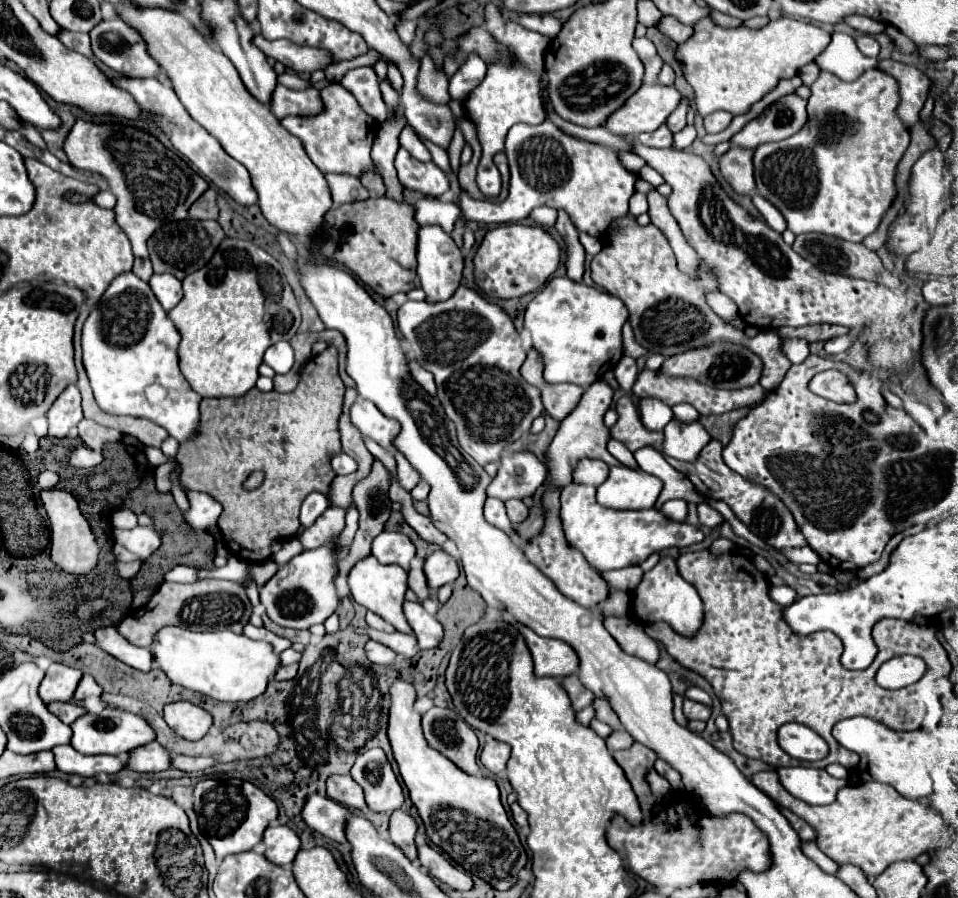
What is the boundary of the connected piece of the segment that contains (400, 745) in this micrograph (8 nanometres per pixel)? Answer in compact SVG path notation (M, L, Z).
M405 681L393 683L391 709L389 709L389 741L393 747L393 755L399 765L401 777L409 789L409 797L415 803L415 807L419 809L419 815L427 827L429 839L440 848L448 848L448 854L453 855L453 859L457 862L457 853L453 853L451 845L443 847L440 835L433 829L433 825L429 825L429 813L433 813L433 809L441 809L441 805L457 805L457 809L469 809L469 813L473 813L473 817L481 817L483 821L489 821L489 823L495 823L495 817L497 817L497 827L517 845L519 837L513 829L507 811L501 805L497 783L489 777L473 777L473 775L463 773L447 757L443 757L439 751L431 749L423 737L421 715L417 711L413 711L413 703L415 703L413 685L409 685Z

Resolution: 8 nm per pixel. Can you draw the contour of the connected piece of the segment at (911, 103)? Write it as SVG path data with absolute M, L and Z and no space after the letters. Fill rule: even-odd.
M879 61L879 69L893 75L899 83L899 93L901 93L901 103L897 109L897 115L903 119L903 123L907 127L913 127L919 119L919 111L923 109L923 103L927 99L927 91L929 91L929 77L913 67L913 65L905 65L899 61Z

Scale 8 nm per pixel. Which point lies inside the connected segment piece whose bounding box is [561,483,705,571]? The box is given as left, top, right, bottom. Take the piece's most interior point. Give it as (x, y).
(610, 539)

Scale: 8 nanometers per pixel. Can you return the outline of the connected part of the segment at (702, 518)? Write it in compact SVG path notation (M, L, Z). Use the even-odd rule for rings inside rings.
M701 503L701 505L697 507L697 511L699 511L699 523L705 525L705 527L715 527L715 525L719 525L719 523L723 521L721 513L717 513L715 509L711 509L711 507L705 505L705 503Z

